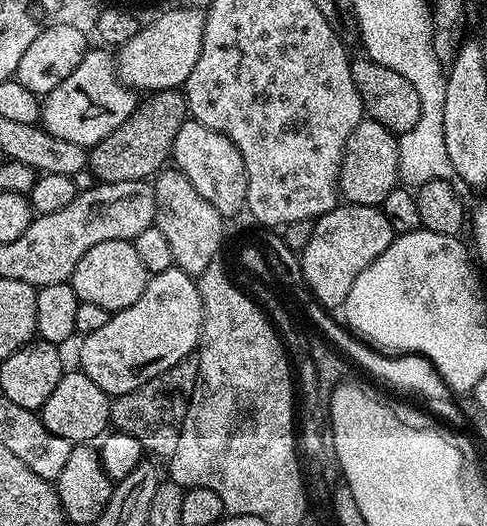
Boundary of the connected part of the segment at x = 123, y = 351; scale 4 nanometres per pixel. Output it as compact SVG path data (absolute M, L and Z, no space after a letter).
M171 266L167 271L151 274L146 280L144 293L140 293L137 301L132 301L122 311L113 312L110 320L96 333L88 333L81 340L82 348L78 351L80 369L107 395L113 397L123 395L164 373L164 369L172 369L182 359L195 354L198 340L202 338L202 298L195 276L184 273L178 267Z

